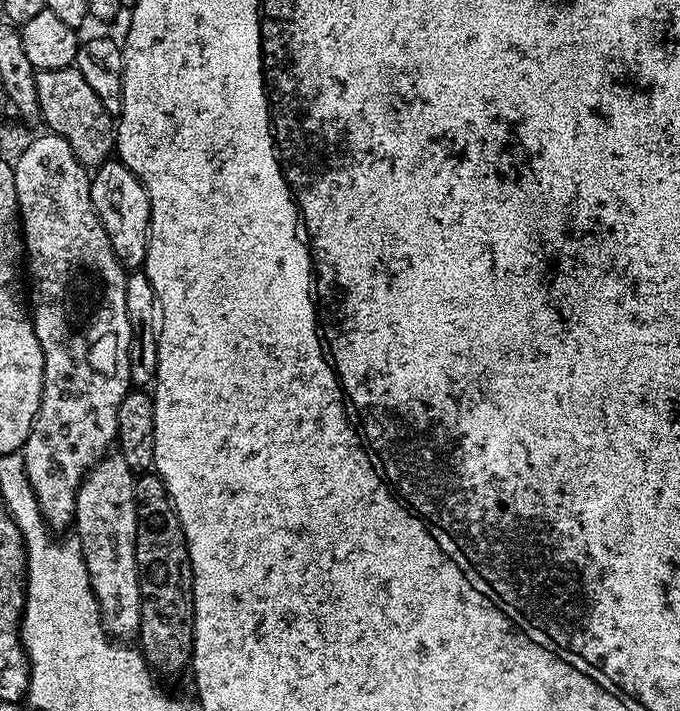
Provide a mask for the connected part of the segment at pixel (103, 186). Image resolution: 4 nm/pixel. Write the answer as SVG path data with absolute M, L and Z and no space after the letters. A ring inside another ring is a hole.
M113 158L91 177L90 198L120 265L126 270L143 269L148 249L148 227L152 221L150 202L143 182L119 159Z

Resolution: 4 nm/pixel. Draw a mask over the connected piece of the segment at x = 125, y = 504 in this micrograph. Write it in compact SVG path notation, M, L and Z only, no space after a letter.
M109 454L88 469L76 495L75 528L80 535L80 553L86 562L90 586L100 607L104 631L121 642L131 641L140 630L140 579L136 569L136 476L130 466L126 466L126 458Z

